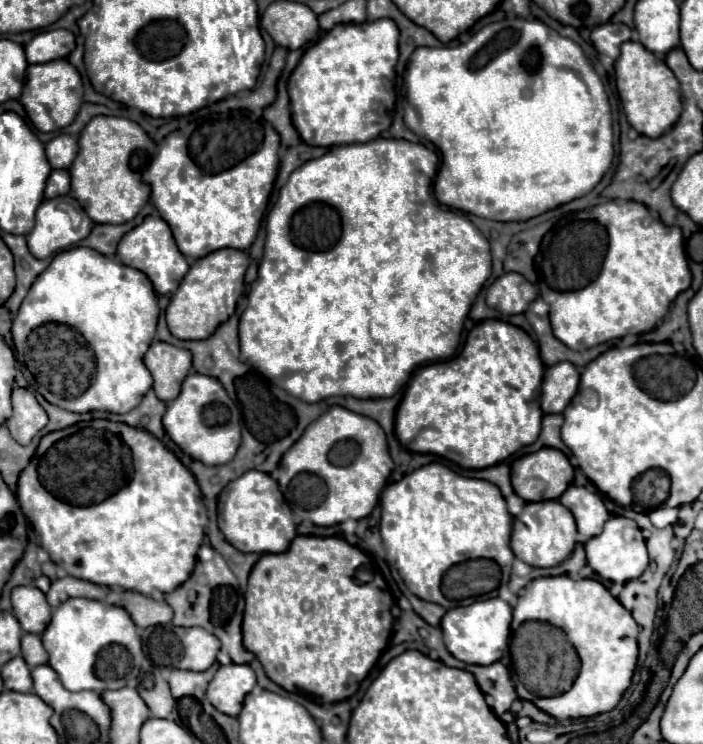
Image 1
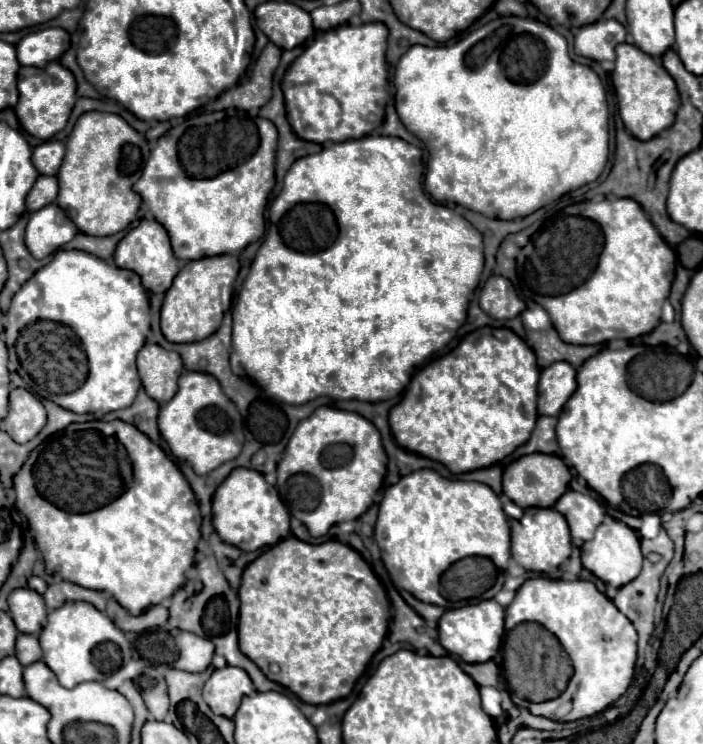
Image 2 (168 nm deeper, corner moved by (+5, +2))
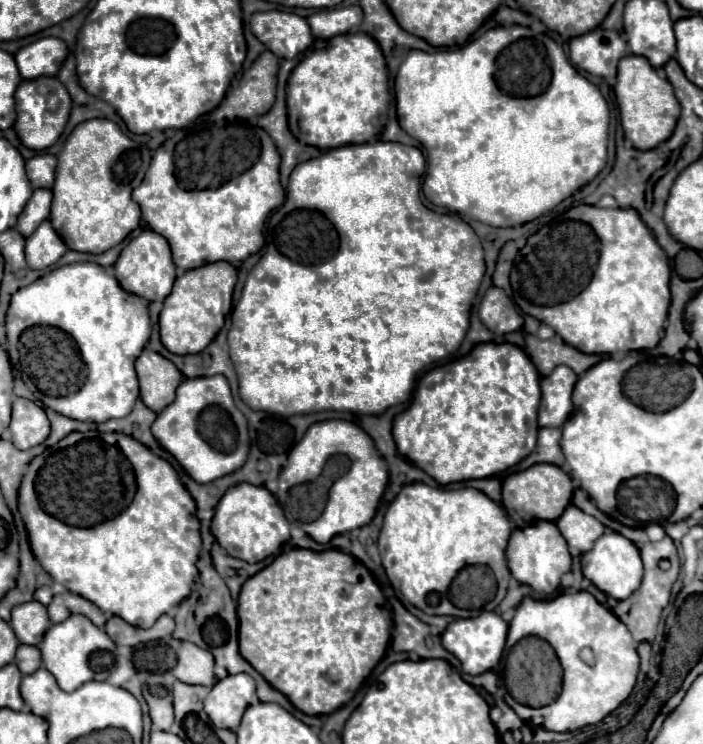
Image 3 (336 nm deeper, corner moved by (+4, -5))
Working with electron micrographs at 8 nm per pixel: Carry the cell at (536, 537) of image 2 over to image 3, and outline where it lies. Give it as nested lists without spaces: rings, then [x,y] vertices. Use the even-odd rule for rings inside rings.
[[[536,521],[524,529],[514,529],[506,547],[506,565],[518,583],[532,587],[540,595],[550,595],[560,585],[560,577],[570,571],[566,539],[552,521]]]

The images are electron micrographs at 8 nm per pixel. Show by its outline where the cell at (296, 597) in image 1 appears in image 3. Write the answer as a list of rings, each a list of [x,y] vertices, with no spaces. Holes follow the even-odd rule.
[[[292,549],[288,553],[278,555],[268,567],[264,567],[260,573],[250,577],[240,591],[238,599],[238,619],[240,619],[240,653],[242,657],[280,693],[284,693],[290,703],[300,709],[306,715],[328,715],[342,707],[346,701],[354,697],[360,686],[371,674],[374,667],[385,657],[386,651],[391,643],[392,617],[390,617],[390,607],[387,607],[386,598],[381,587],[376,582],[371,572],[358,559],[352,555],[346,555],[338,549],[328,549],[328,551],[308,551],[308,549]]]

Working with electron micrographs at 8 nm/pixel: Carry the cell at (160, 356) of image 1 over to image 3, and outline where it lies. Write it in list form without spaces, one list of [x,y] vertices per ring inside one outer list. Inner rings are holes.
[[[144,349],[136,359],[136,373],[140,381],[140,399],[154,413],[160,413],[174,401],[174,393],[184,379],[172,361],[150,349]]]

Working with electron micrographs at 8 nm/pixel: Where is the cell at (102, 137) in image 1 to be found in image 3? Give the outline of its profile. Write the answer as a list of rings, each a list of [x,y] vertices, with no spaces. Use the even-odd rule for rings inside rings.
[[[90,119],[74,127],[64,143],[62,153],[58,155],[50,211],[50,223],[68,249],[80,253],[104,253],[124,241],[138,227],[140,207],[130,199],[130,195],[142,183],[142,177],[148,169],[148,159],[150,151],[126,137],[110,119]]]

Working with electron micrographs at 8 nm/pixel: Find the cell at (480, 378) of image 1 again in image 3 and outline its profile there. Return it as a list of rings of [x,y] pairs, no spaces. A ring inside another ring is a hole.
[[[480,343],[466,357],[438,365],[418,381],[412,405],[394,419],[392,435],[398,453],[442,485],[484,479],[510,469],[534,451],[538,436],[538,401],[540,375],[526,353],[510,343]]]

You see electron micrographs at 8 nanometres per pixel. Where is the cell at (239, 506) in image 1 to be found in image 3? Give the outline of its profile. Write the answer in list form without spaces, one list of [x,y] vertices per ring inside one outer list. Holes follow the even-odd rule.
[[[240,483],[230,487],[220,499],[212,519],[212,535],[228,555],[248,563],[258,563],[280,553],[280,547],[290,539],[290,525],[276,497],[266,487]]]

